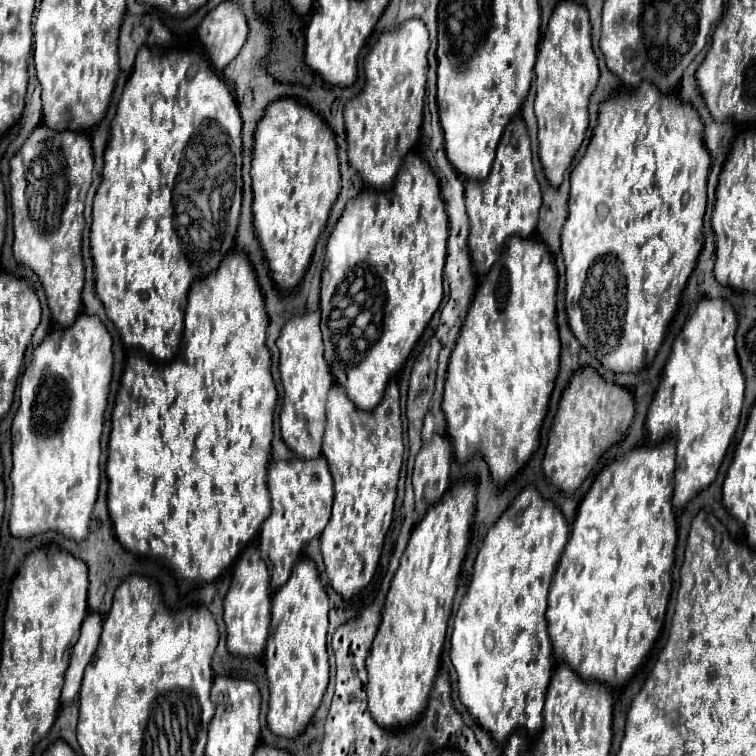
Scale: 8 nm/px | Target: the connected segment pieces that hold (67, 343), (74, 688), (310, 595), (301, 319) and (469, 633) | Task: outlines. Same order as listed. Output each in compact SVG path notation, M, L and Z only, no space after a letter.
M78 314L70 328L54 328L34 350L20 380L20 408L12 422L12 514L10 532L28 538L46 530L56 530L76 542L88 536L90 516L100 482L100 434L104 408L112 380L112 338L98 316Z
M88 612L86 620L80 628L80 638L72 648L70 666L66 670L66 680L64 680L64 688L62 688L62 704L70 704L78 698L82 674L84 674L84 668L88 666L92 654L98 648L100 632L102 632L102 614Z
M300 558L288 582L272 596L272 622L264 650L264 666L270 686L268 726L276 736L298 736L314 716L328 686L328 594L320 584L312 558Z
M320 312L290 318L284 324L280 338L276 340L276 346L280 350L280 374L284 382L284 404L280 414L282 440L298 456L304 456L304 460L310 460L320 454L324 422L326 422L326 414L324 414L326 394L334 382L330 368L324 360Z
M526 486L498 518L498 522L488 530L474 562L470 588L456 612L450 658L458 674L460 700L496 742L508 740L516 728L528 730L530 736L540 730L544 696L554 668L552 644L544 618L546 596L566 542L568 524L562 512L552 500L542 498L534 486Z

